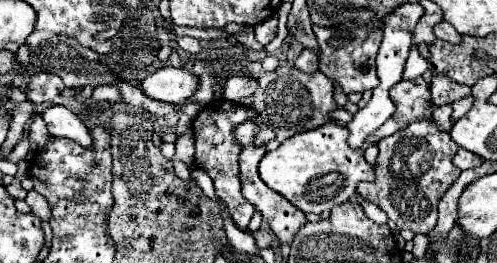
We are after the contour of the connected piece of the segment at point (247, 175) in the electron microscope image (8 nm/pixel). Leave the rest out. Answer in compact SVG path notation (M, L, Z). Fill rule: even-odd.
M251 117L247 123L241 123L233 129L235 139L243 145L241 157L239 157L239 165L241 165L241 185L243 185L243 197L255 207L255 211L259 211L263 215L263 219L269 223L269 229L275 233L275 237L279 239L281 245L287 245L295 239L297 231L307 223L307 215L299 213L299 209L295 209L285 197L279 197L279 193L275 193L271 187L267 187L263 183L263 179L257 173L257 165L261 161L261 157L265 155L265 145L255 145L257 133L259 133L259 125L255 121L255 117Z

